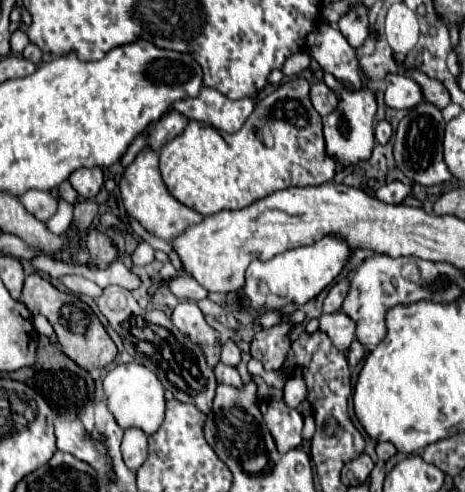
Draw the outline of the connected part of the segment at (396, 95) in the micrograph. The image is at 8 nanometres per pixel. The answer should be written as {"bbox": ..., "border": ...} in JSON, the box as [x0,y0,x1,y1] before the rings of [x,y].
{"bbox":[384,74,422,108],"border":[[[388,74],[384,100],[390,108],[414,108],[422,100],[420,86],[406,74]]]}

